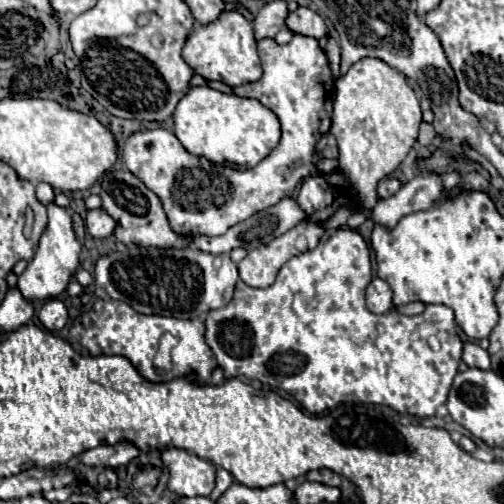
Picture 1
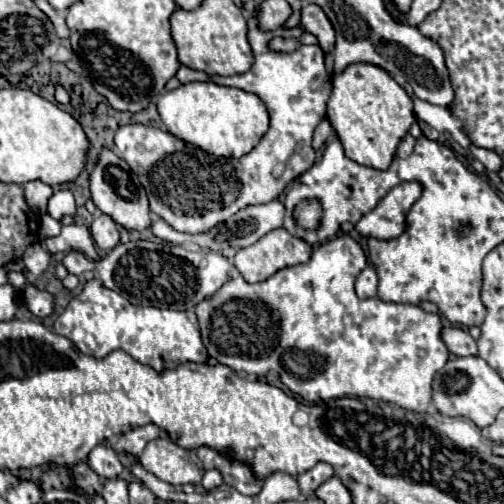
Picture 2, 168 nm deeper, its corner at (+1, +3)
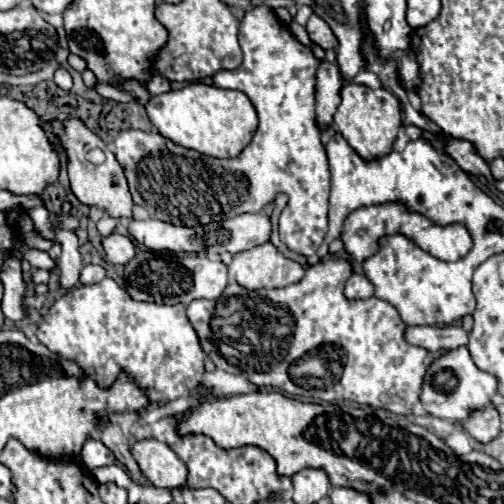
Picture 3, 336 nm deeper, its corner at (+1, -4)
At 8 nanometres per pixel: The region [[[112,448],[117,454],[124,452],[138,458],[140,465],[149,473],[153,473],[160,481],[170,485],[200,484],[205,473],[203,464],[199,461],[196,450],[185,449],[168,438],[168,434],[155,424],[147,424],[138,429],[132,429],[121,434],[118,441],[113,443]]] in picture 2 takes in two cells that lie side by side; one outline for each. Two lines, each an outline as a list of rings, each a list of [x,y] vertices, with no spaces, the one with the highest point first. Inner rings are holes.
[[[147,424],[144,427],[122,433],[119,440],[113,443],[112,448],[117,454],[124,452],[138,458],[145,450],[147,443],[157,438],[168,438],[168,434],[155,424]]]
[[[170,438],[150,440],[138,462],[160,481],[170,485],[200,484],[205,473],[196,450],[185,449]]]

